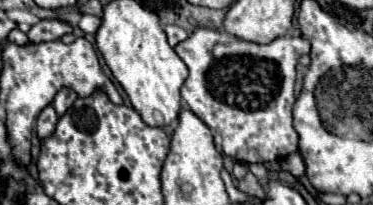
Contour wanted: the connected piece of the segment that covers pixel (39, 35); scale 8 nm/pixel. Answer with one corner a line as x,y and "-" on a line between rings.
39,20
27,32
27,36
31,42
47,42
47,40
59,40
67,32
71,32
71,26
61,20

